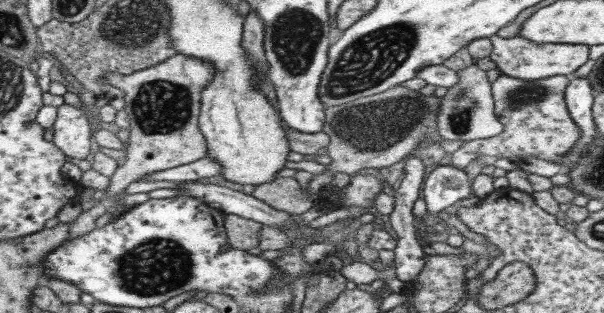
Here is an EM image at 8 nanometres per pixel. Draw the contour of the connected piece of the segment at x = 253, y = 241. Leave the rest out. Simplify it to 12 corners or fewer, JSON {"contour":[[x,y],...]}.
{"contour":[[229,214],[224,229],[230,247],[258,246],[262,224]]}

